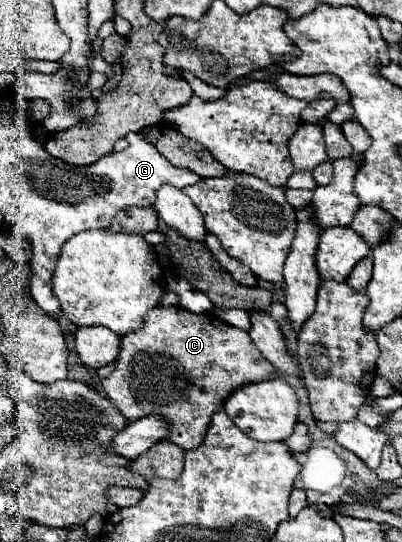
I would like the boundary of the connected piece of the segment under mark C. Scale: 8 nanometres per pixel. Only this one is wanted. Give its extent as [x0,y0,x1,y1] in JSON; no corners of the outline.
[103,307,273,451]

